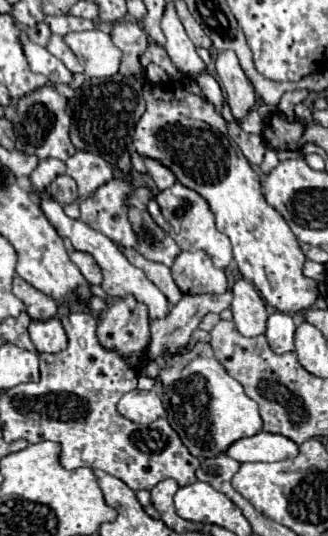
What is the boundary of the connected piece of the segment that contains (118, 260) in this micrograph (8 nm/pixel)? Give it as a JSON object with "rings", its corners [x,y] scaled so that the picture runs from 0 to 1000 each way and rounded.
{"rings":[[[146,369],[146,373],[128,377],[128,392],[134,392],[140,407],[152,410],[152,418],[183,433],[183,440],[207,440],[207,444],[220,448],[220,459],[226,459],[232,466],[268,470],[268,474],[280,474],[280,478],[293,481],[293,489],[305,493],[311,511],[317,511],[311,537],[317,537],[317,545],[329,549],[329,556],[384,556],[390,549],[402,549],[421,563],[433,563],[433,567],[451,571],[451,593],[457,593],[457,597],[494,593],[494,590],[506,590],[506,586],[518,582],[512,556],[488,545],[488,537],[470,534],[470,530],[445,519],[445,511],[439,511],[427,500],[402,496],[402,493],[378,481],[378,474],[354,463],[354,455],[348,455],[335,444],[323,444],[317,437],[280,429],[280,425],[262,422],[250,410],[220,410],[220,407],[207,407],[207,403],[195,399],[189,384],[183,384],[171,373],[159,373],[159,369]]]}

